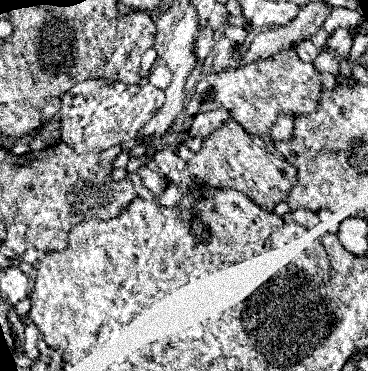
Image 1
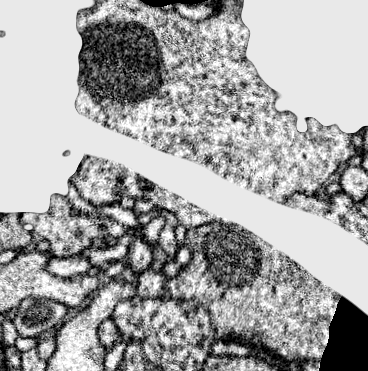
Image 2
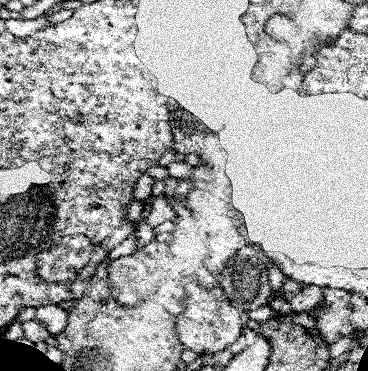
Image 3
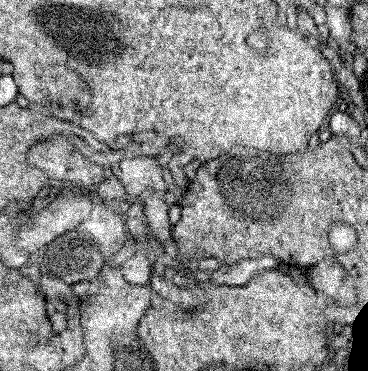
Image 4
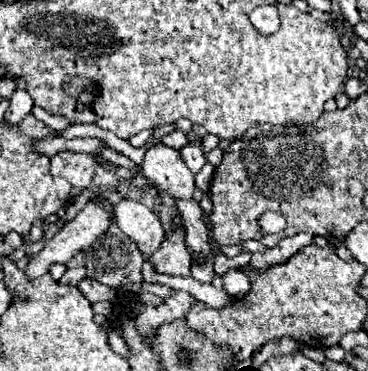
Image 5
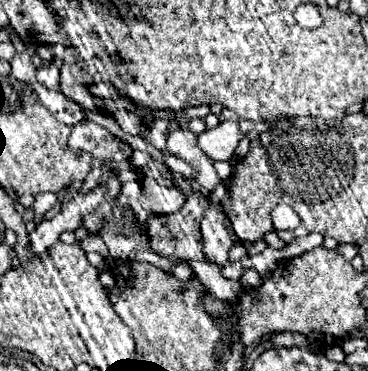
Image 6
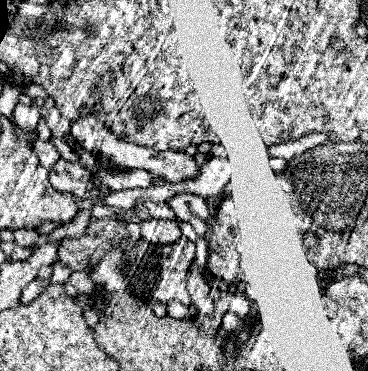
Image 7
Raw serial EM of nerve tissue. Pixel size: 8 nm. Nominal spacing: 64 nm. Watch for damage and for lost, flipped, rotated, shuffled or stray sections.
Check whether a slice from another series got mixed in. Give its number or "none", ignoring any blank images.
none

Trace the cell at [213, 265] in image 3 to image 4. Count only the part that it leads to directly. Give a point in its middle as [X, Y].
[107, 229]

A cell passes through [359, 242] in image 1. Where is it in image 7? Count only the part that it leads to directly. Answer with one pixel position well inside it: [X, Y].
[27, 117]

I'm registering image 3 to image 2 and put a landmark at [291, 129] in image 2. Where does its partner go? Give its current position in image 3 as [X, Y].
[114, 55]

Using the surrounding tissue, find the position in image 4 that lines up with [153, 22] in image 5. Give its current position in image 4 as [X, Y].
[149, 28]

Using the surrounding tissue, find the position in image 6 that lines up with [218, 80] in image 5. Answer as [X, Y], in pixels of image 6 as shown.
[253, 71]

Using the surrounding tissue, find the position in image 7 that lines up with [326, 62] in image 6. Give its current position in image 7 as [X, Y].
[352, 90]

